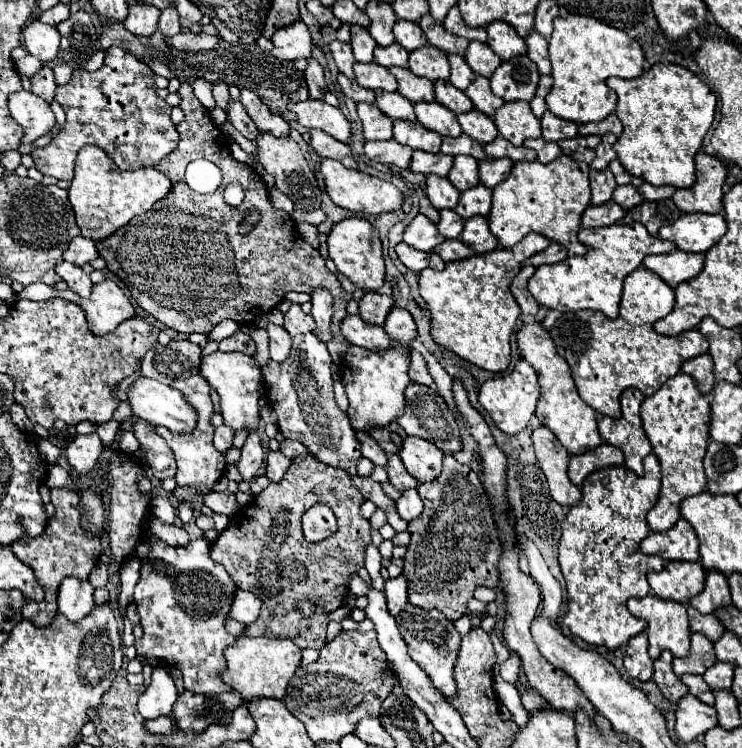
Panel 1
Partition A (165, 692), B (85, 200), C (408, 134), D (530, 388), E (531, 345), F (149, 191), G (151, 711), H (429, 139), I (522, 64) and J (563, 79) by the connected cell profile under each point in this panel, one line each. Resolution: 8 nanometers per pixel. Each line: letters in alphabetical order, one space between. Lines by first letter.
A G
B F
C H
D
E
I
J

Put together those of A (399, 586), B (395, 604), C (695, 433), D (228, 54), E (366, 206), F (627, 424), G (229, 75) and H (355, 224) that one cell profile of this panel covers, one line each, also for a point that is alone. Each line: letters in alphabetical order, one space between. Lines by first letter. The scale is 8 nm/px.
A B
C
D G
E
F
H

